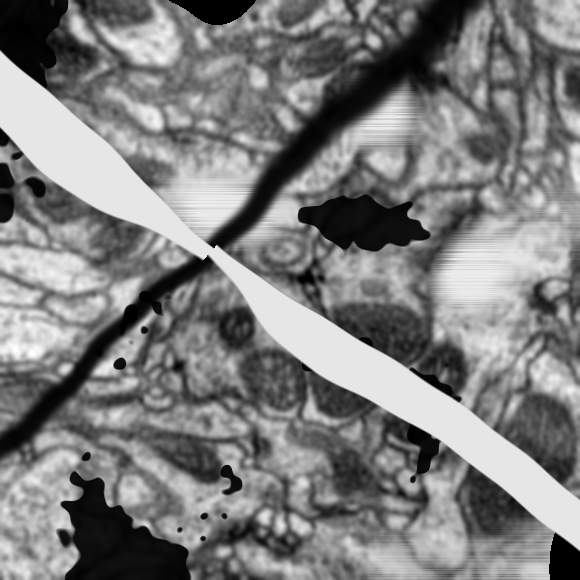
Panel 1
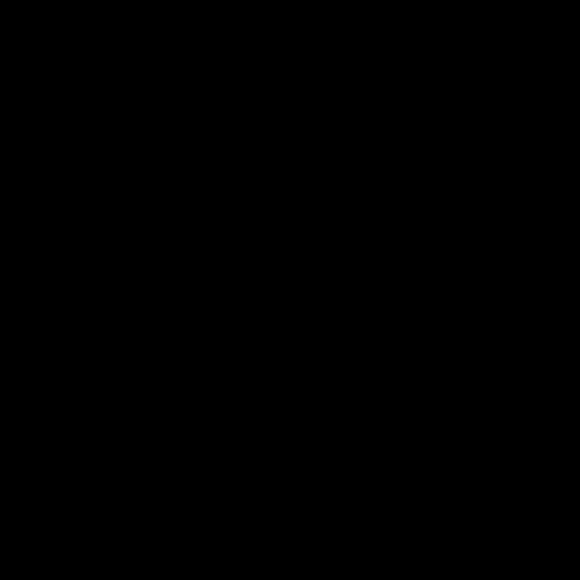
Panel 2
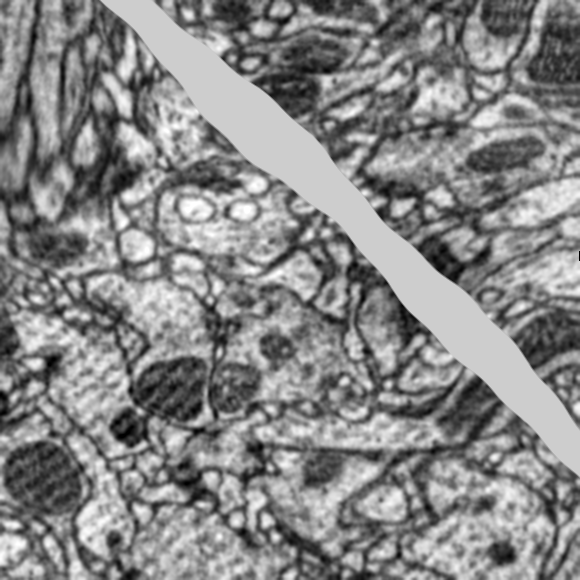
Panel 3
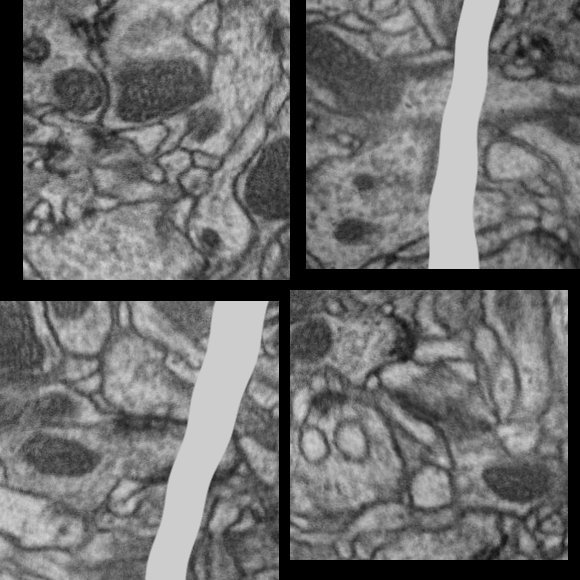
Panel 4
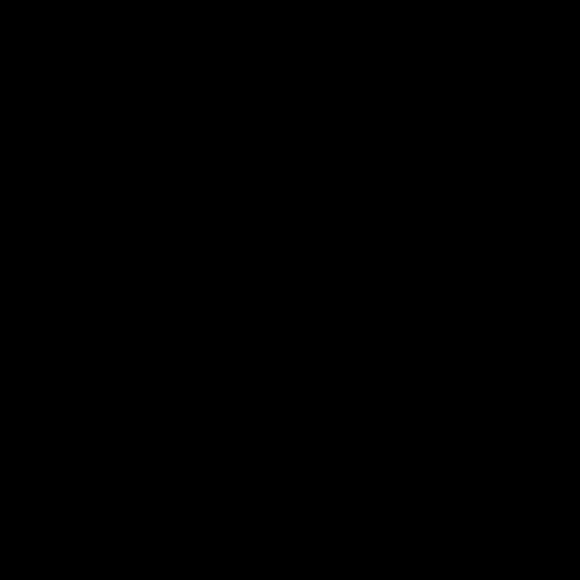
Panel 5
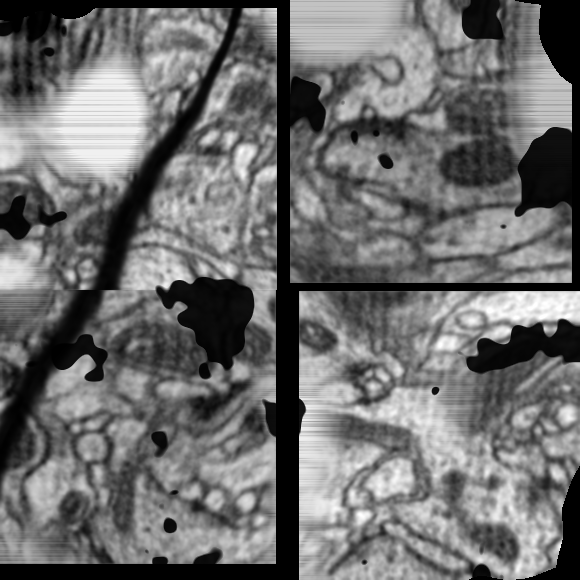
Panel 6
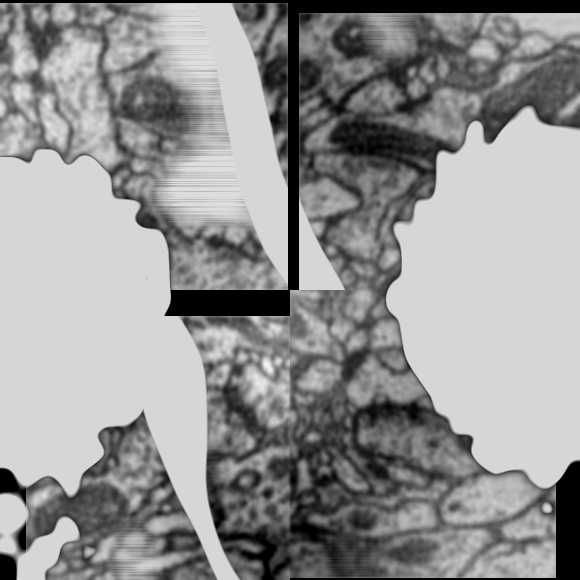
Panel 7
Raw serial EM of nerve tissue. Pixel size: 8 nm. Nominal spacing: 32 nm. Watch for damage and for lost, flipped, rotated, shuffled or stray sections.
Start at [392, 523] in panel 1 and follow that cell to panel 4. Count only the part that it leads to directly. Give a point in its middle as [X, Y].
[182, 209]

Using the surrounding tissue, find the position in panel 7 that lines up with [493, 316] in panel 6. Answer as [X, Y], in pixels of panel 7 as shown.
[526, 25]

